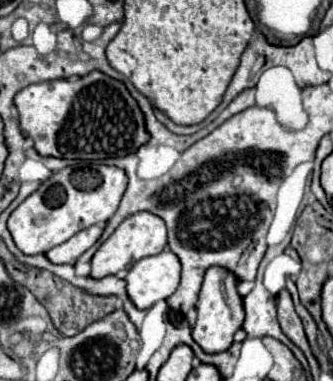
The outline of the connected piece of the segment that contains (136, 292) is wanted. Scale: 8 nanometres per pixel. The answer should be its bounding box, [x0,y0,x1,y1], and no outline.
[126,250,182,310]

